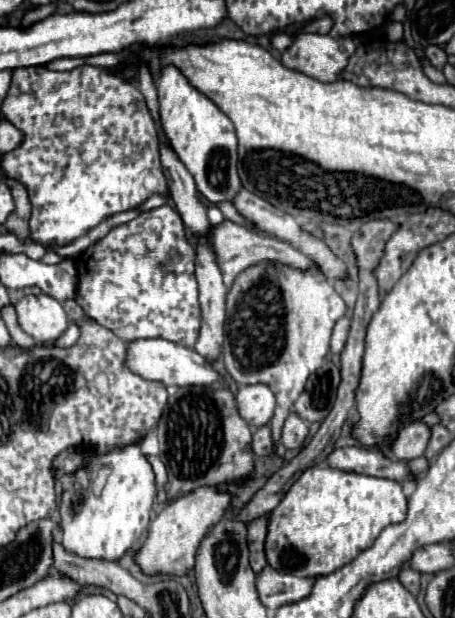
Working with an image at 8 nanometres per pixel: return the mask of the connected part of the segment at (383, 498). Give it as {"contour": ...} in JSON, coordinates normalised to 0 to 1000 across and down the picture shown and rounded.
{"contour":[[[686,754],[642,783],[620,812],[598,825],[585,871],[585,903],[589,913],[611,926],[633,926],[659,935],[716,932],[760,916],[791,893],[813,887],[826,867],[853,848],[884,845],[888,838],[892,838],[892,803],[875,780],[782,764],[756,764],[725,754]]]}

